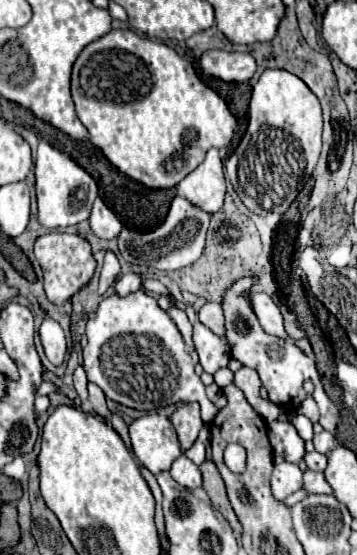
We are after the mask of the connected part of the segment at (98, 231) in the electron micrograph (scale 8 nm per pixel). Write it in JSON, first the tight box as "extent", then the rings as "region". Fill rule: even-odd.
{"extent":[90,198,122,240],"region":[[[96,198],[92,214],[90,214],[90,228],[98,238],[110,240],[116,238],[122,230],[122,222],[116,218],[116,214],[102,202],[102,198]]]}

